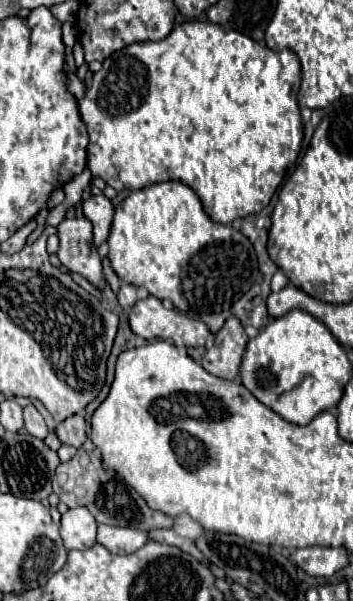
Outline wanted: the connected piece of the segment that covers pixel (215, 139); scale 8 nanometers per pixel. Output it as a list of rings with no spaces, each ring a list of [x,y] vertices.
[[[187,20],[171,30],[171,34],[159,42],[135,42],[131,46],[125,46],[123,50],[111,54],[105,58],[103,68],[93,76],[93,84],[87,90],[85,98],[79,100],[79,112],[89,132],[89,148],[87,148],[87,164],[93,174],[93,178],[103,178],[107,186],[113,186],[115,190],[141,190],[145,186],[167,182],[167,180],[179,180],[195,190],[199,196],[205,212],[213,222],[219,224],[231,224],[237,216],[245,218],[251,214],[259,214],[279,188],[279,184],[285,178],[285,172],[289,164],[293,164],[299,156],[301,140],[303,140],[303,122],[297,106],[297,92],[301,82],[301,64],[295,52],[283,50],[275,52],[269,50],[265,44],[259,44],[251,40],[249,36],[227,30],[213,22],[199,22],[199,20]]]

